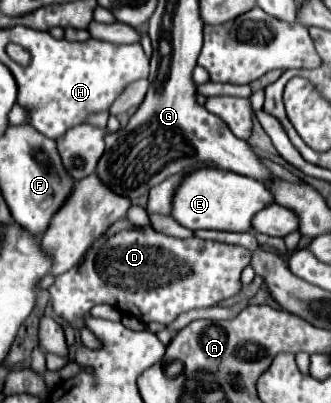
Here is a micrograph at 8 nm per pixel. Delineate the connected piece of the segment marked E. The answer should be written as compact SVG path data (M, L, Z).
M201 168L201 172L193 172L181 188L177 188L177 200L173 200L173 218L183 224L185 228L191 230L223 230L223 232L249 232L253 216L267 208L269 204L275 204L275 198L271 190L261 184L259 180L229 172L229 170L219 170L219 168Z

